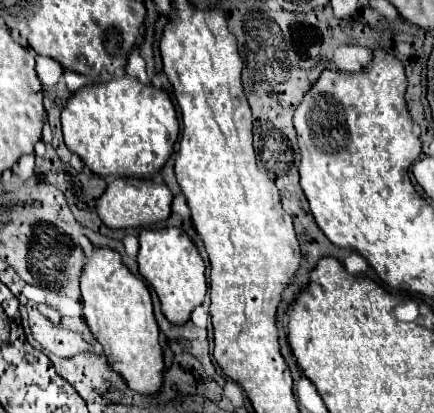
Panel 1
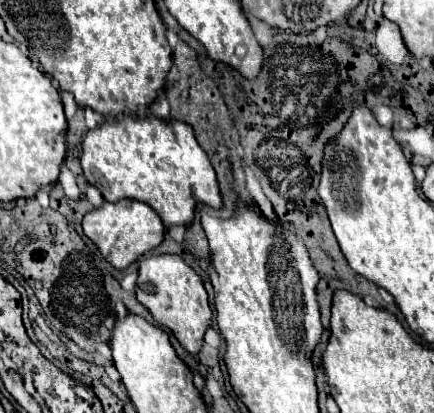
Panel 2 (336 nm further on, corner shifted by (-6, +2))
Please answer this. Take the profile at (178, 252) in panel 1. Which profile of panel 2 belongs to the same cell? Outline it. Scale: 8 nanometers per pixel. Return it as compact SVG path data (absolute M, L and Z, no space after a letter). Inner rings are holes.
M158 254L148 256L140 262L138 270L138 282L136 282L136 296L138 302L142 302L152 316L168 326L178 342L190 352L196 354L202 348L202 338L208 328L208 320L212 316L208 294L204 290L202 278L184 262L182 256L176 254Z

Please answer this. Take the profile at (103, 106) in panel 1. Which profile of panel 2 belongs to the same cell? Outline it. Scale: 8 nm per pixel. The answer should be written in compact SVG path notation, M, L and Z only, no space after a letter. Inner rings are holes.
M118 116L114 124L106 122L86 132L80 160L86 180L102 192L104 200L118 202L122 198L134 198L146 202L158 212L164 226L190 224L198 202L214 208L222 204L216 172L196 142L192 128L180 120L166 122L156 116Z

